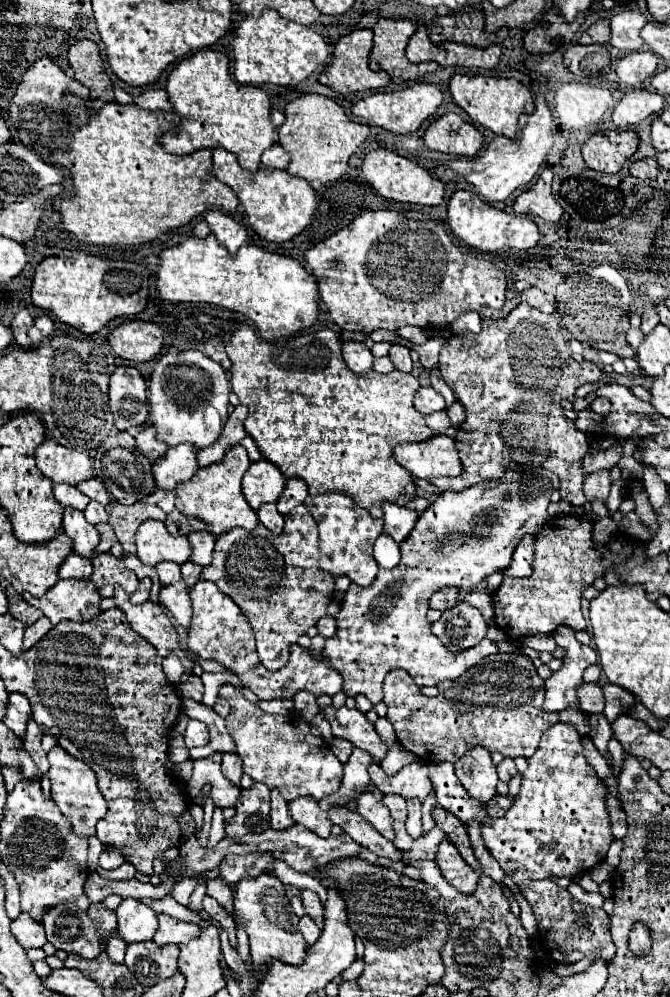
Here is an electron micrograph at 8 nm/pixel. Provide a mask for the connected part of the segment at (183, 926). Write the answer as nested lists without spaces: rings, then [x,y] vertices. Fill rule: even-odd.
[[[164,913],[158,915],[158,923],[160,925],[158,925],[156,935],[154,935],[154,943],[158,943],[158,945],[168,945],[168,943],[180,945],[180,943],[188,943],[202,929],[200,925],[184,923],[184,921],[178,921],[178,919],[170,917],[170,915],[164,915]]]

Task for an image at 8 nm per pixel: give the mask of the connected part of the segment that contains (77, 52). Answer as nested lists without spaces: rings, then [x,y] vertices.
[[[82,39],[74,43],[68,51],[70,67],[76,71],[76,81],[90,89],[90,107],[98,111],[104,103],[114,101],[112,81],[104,71],[102,57],[98,53],[98,45],[92,39]]]

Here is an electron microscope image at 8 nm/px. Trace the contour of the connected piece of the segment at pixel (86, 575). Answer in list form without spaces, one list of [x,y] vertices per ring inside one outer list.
[[[70,553],[64,563],[58,569],[58,575],[62,579],[90,579],[92,575],[92,561],[88,557]]]

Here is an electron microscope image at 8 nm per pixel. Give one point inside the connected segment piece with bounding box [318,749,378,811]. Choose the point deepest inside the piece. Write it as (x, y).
(356, 778)

